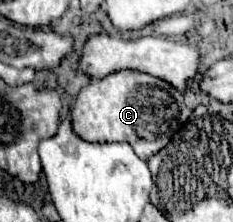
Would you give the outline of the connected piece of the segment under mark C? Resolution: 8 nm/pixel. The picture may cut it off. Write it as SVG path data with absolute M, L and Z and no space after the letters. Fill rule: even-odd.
M119 70L81 88L69 118L79 138L87 142L127 142L141 160L147 160L169 144L173 136L171 126L181 126L189 114L191 110L185 106L183 94L169 82L133 70Z

